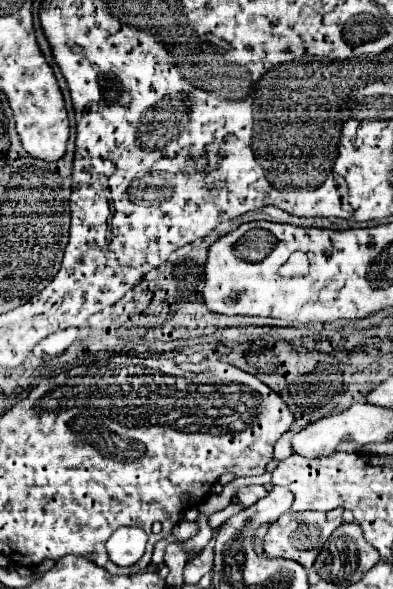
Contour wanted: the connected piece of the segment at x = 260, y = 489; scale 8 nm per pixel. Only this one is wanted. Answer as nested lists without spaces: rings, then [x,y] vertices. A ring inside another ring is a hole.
[[[246,486],[246,488],[240,488],[240,490],[236,490],[236,498],[240,500],[240,504],[242,506],[252,506],[252,504],[256,504],[260,498],[264,498],[268,492],[266,492],[266,488],[264,486]]]

